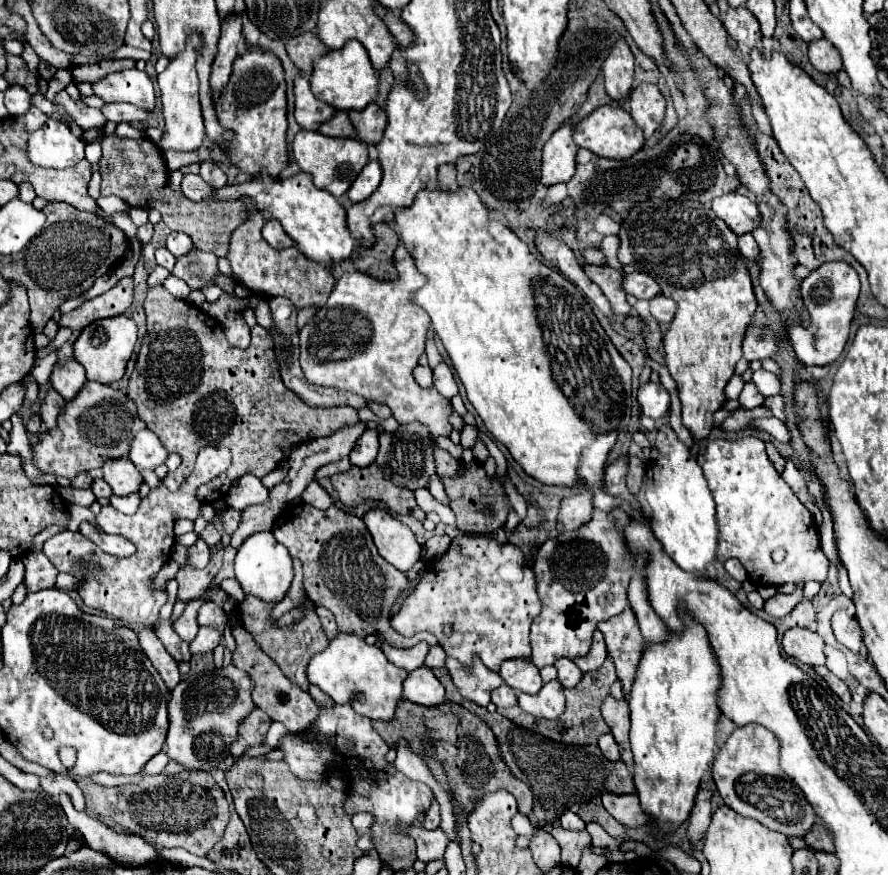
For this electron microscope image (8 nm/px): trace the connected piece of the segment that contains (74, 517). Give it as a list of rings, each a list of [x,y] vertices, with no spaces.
[[[73,504],[69,505],[69,513],[71,513],[71,519],[69,519],[69,525],[65,529],[71,529],[71,531],[77,531],[79,529],[79,523],[83,521],[89,521],[89,523],[95,523],[95,515],[81,507],[81,505]]]

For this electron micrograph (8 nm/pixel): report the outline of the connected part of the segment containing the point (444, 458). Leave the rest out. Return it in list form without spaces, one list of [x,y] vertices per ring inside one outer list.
[[[433,449],[433,457],[435,457],[435,469],[437,475],[455,475],[459,469],[459,461],[453,459],[447,451],[443,449]]]

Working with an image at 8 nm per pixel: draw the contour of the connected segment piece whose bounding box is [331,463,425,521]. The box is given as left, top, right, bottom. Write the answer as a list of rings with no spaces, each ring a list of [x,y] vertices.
[[[377,463],[369,465],[367,469],[351,467],[347,473],[333,475],[333,477],[331,477],[331,485],[333,485],[333,489],[337,491],[339,501],[341,501],[345,507],[357,507],[357,505],[367,503],[367,501],[371,499],[371,501],[375,501],[375,503],[379,503],[379,505],[385,505],[395,517],[413,517],[413,519],[417,519],[417,521],[423,521],[423,519],[425,519],[425,511],[417,505],[413,491],[409,491],[409,489],[405,489],[405,487],[399,487],[399,485],[391,483],[389,479],[385,479],[383,469],[381,469]]]

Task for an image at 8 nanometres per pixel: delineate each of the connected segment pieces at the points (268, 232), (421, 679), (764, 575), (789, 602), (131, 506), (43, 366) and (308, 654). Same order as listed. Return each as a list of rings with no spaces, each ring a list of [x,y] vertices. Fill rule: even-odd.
[[[267,221],[263,225],[263,237],[273,249],[287,249],[293,245],[293,239],[289,239],[279,221]]]
[[[419,667],[407,675],[403,681],[403,699],[419,705],[433,707],[445,701],[445,689],[433,675],[429,667]]]
[[[753,435],[743,439],[711,439],[697,455],[697,463],[705,473],[709,491],[717,505],[721,563],[731,557],[739,559],[757,587],[825,581],[829,561],[821,551],[813,515],[781,479],[765,453],[761,439]],[[775,549],[785,549],[785,559],[781,563],[771,559]]]
[[[797,585],[797,589],[791,595],[783,595],[783,593],[773,595],[769,601],[765,601],[765,613],[769,613],[771,617],[789,615],[793,611],[793,607],[801,601],[801,587],[803,585]]]
[[[131,493],[131,495],[127,495],[127,497],[111,495],[111,499],[109,499],[109,503],[111,503],[117,511],[121,511],[121,513],[135,513],[137,507],[139,507],[139,501],[141,501],[139,493]]]
[[[51,353],[49,357],[45,357],[45,359],[41,359],[41,361],[35,361],[31,375],[33,375],[33,377],[35,377],[35,381],[39,383],[39,391],[47,391],[49,375],[51,375],[51,369],[53,369],[55,361],[57,361],[55,353]]]
[[[247,595],[241,603],[237,603],[237,619],[241,621],[241,625],[253,635],[253,639],[257,641],[257,645],[261,647],[263,653],[267,653],[279,667],[281,671],[289,677],[289,681],[297,683],[303,691],[309,691],[309,681],[307,681],[307,675],[305,675],[305,667],[309,665],[309,659],[325,649],[325,643],[327,643],[327,637],[323,633],[323,627],[321,627],[321,621],[315,613],[315,605],[311,603],[309,597],[305,597],[297,609],[303,609],[305,617],[301,621],[295,621],[287,627],[279,627],[275,619],[271,619],[271,609],[275,607],[277,603],[267,603],[267,601],[261,601],[259,597],[255,595]]]

